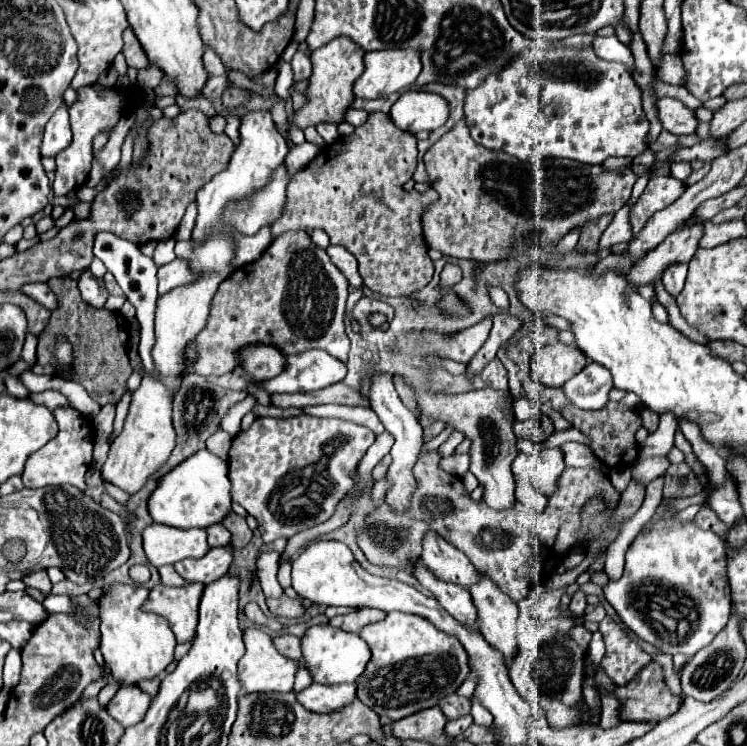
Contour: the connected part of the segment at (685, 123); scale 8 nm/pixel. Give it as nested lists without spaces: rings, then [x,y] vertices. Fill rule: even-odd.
[[[671,97],[659,99],[659,119],[663,123],[663,129],[673,135],[695,135],[699,123],[693,109]]]

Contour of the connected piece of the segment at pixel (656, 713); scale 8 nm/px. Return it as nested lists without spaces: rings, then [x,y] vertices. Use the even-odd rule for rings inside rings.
[[[649,663],[629,685],[625,687],[615,687],[611,683],[611,679],[607,677],[607,673],[603,671],[597,671],[595,675],[597,679],[597,685],[599,689],[607,689],[611,693],[615,693],[621,701],[623,701],[623,709],[621,709],[621,717],[625,721],[653,721],[653,723],[659,723],[667,717],[671,717],[675,711],[679,711],[679,707],[683,705],[685,701],[685,695],[675,695],[671,693],[671,689],[665,685],[665,677],[663,677],[663,667],[659,663]]]

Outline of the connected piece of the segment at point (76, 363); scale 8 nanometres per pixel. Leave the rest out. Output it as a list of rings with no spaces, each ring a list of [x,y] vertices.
[[[49,279],[47,285],[57,297],[57,307],[51,311],[49,325],[39,335],[37,345],[37,363],[39,365],[51,365],[55,363],[55,339],[57,335],[63,335],[73,343],[73,361],[71,361],[71,375],[65,371],[57,371],[59,377],[77,381],[85,387],[85,391],[91,395],[93,401],[99,405],[117,403],[125,393],[125,383],[129,379],[131,365],[127,359],[127,343],[129,343],[129,325],[121,317],[121,313],[111,313],[107,309],[95,309],[87,305],[77,289],[75,279]]]

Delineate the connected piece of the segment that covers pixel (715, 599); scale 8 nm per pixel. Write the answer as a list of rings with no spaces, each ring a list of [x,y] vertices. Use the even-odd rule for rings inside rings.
[[[663,513],[647,533],[633,539],[621,579],[609,579],[603,585],[603,595],[637,637],[661,651],[679,651],[691,657],[709,645],[729,619],[725,543],[719,535],[699,529],[695,521],[677,521],[675,513]]]

